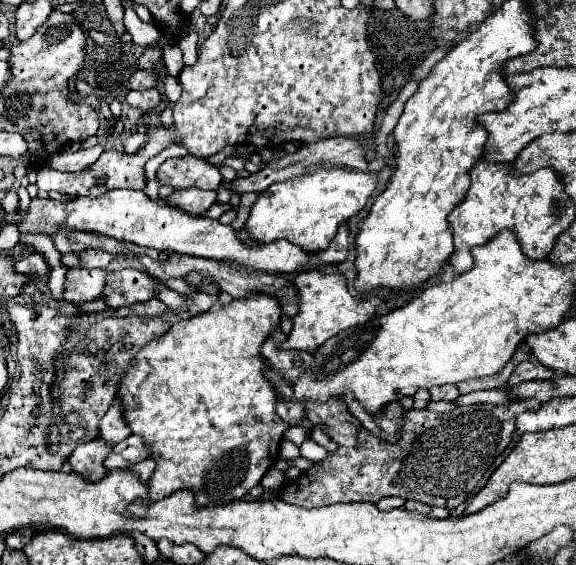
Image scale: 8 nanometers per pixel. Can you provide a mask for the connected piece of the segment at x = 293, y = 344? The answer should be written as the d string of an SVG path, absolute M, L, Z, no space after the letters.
M302 271L296 275L294 285L300 293L300 311L292 319L294 327L288 339L282 343L282 349L302 349L302 351L316 351L326 339L334 337L336 333L360 325L374 317L376 309L382 305L380 297L358 299L352 297L346 287L346 277L342 273L320 273L320 271Z

